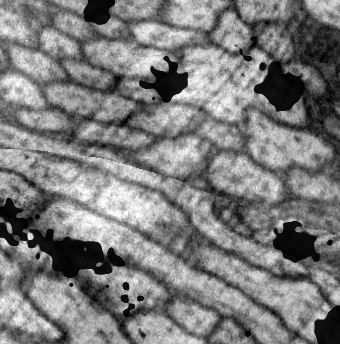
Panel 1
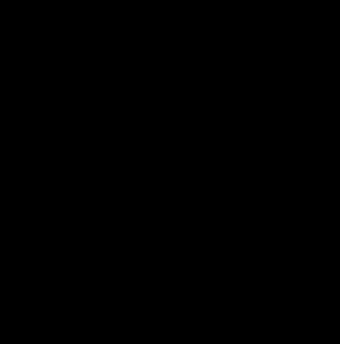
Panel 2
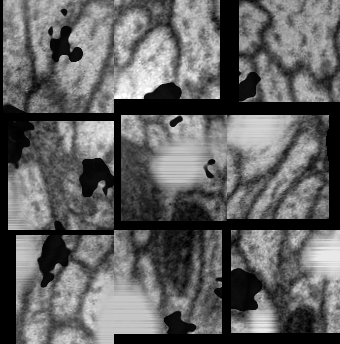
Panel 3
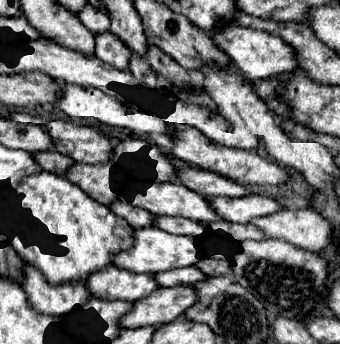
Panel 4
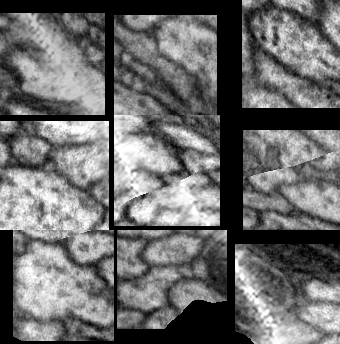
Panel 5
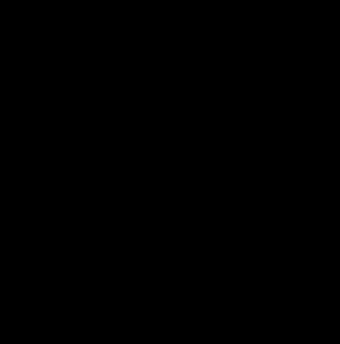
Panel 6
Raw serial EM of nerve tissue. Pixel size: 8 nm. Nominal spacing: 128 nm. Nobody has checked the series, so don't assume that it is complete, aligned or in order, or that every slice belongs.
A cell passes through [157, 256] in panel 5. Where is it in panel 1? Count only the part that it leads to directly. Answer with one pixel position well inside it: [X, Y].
[138, 1]

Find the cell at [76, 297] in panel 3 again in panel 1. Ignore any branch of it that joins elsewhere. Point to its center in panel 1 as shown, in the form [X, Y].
[192, 316]

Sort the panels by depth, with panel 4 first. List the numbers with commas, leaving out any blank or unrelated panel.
4, 5, 3, 1

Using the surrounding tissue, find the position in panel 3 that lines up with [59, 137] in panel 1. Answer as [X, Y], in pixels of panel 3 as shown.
[163, 283]

